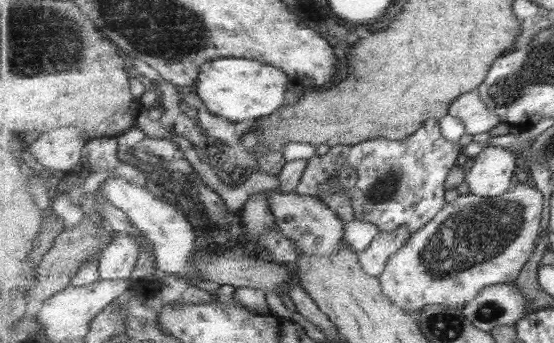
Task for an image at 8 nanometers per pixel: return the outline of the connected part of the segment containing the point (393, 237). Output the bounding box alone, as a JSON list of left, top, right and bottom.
[359,225,412,277]

